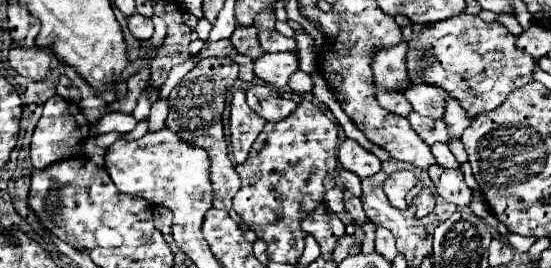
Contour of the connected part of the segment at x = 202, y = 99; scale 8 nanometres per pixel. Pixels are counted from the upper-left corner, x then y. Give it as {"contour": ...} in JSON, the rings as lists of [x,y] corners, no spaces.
{"contour":[[[202,59],[182,81],[172,89],[168,97],[168,119],[166,127],[174,131],[184,143],[198,145],[210,157],[210,183],[214,191],[214,209],[232,209],[232,197],[240,189],[240,177],[234,169],[234,161],[228,153],[228,143],[224,139],[222,113],[226,107],[226,93],[238,79],[238,65],[230,59]]]}

